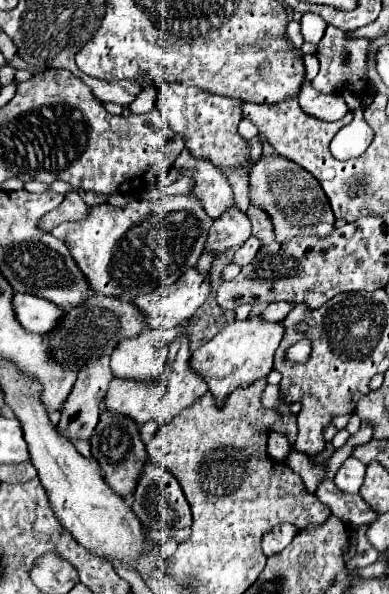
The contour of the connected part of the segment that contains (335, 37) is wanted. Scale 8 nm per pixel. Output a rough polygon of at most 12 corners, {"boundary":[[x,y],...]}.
{"boundary":[[328,26],[318,44],[324,94],[368,94],[368,40]]}

